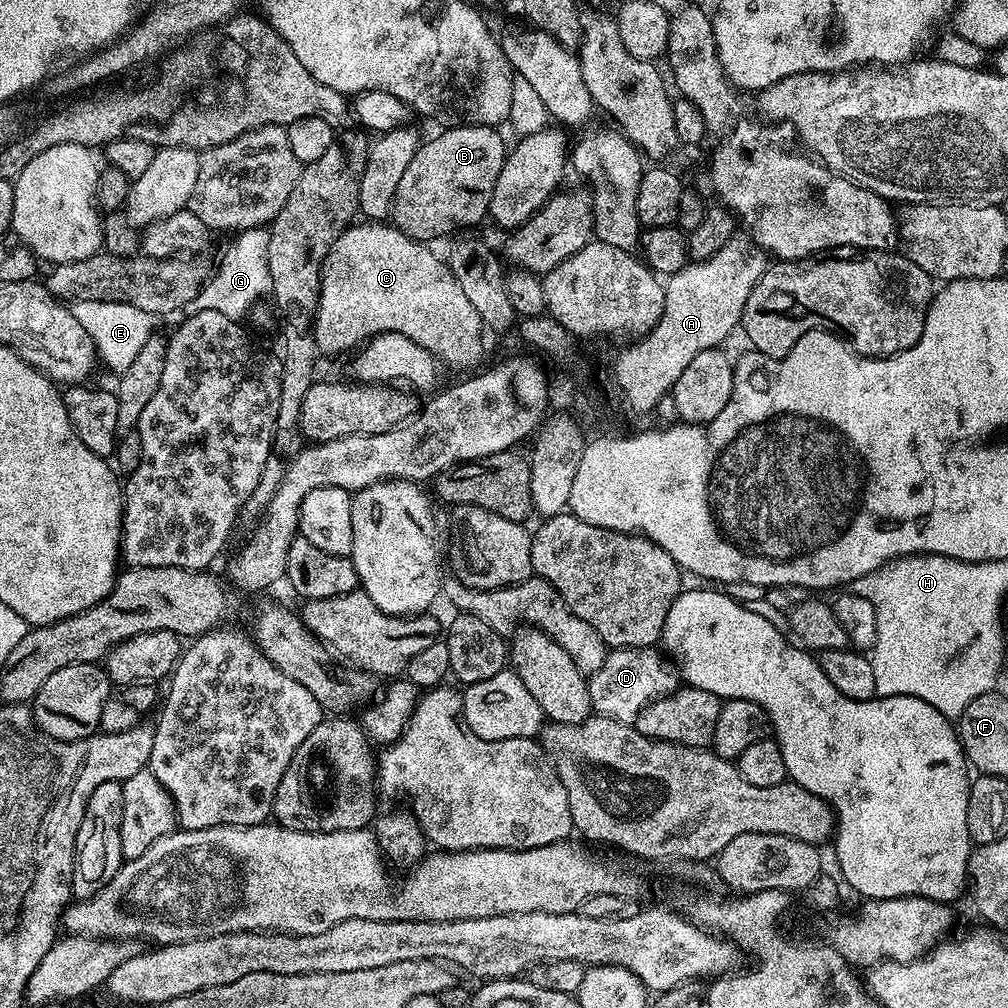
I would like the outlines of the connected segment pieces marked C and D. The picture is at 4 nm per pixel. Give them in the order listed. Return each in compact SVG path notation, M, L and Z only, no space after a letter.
M356 222L347 228L328 251L320 272L320 297L312 333L316 335L321 353L328 355L329 352L332 356L339 352L351 353L379 332L401 332L418 342L418 346L430 350L447 367L449 364L452 368L475 369L475 364L484 356L485 333L480 315L466 299L466 293L458 286L458 278L454 278L447 263L428 248L431 247L427 243L410 238L384 222Z
M618 648L609 651L602 666L591 673L588 682L590 702L595 715L614 718L623 724L632 724L641 710L650 706L650 702L676 691L677 673L673 669L672 673L670 669L664 668L663 662L654 653L652 648Z

